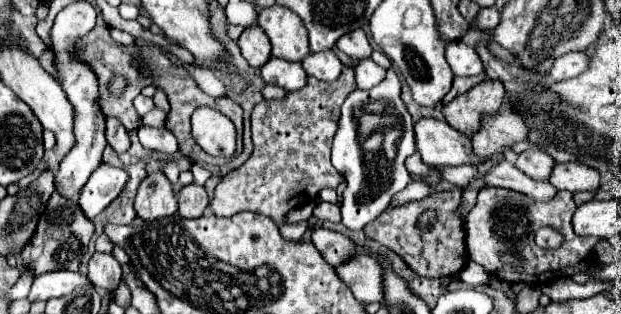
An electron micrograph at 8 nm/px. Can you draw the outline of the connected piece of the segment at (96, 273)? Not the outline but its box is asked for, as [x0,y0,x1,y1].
[88,252,122,292]

